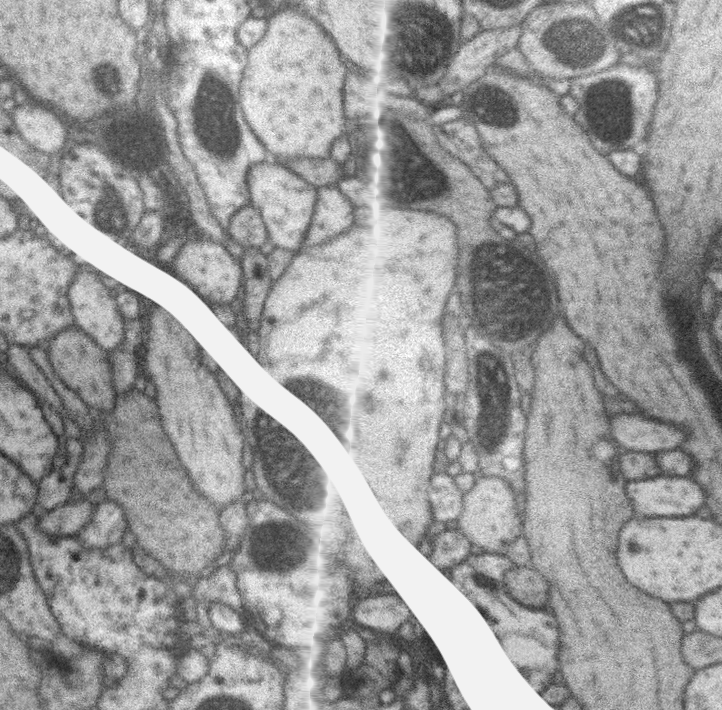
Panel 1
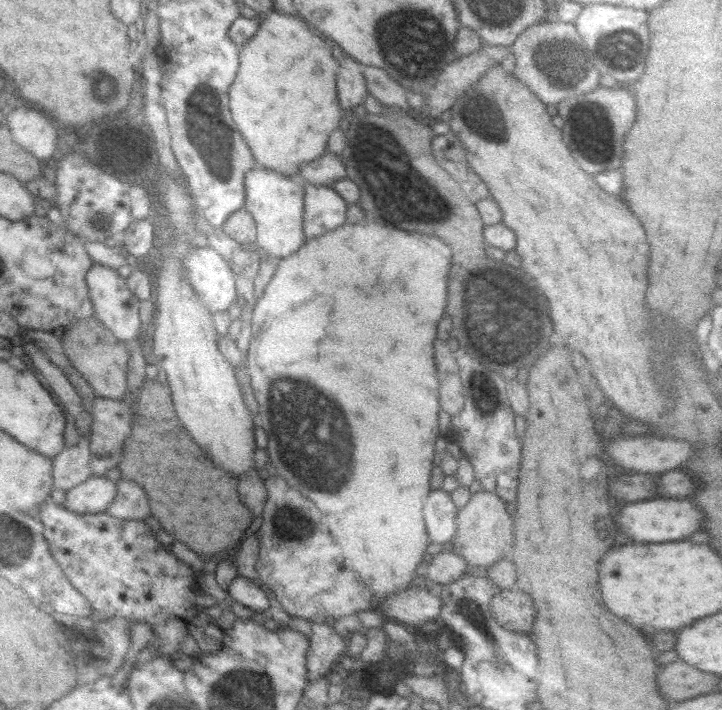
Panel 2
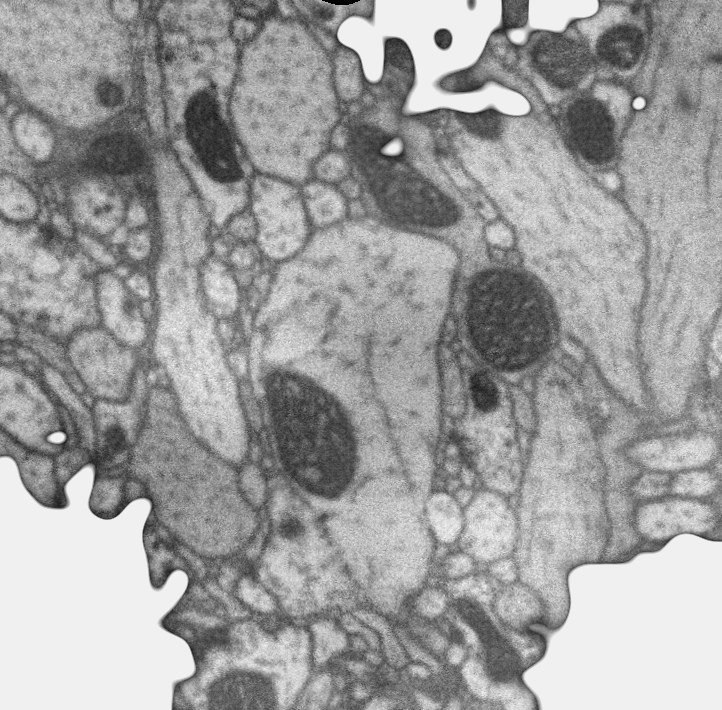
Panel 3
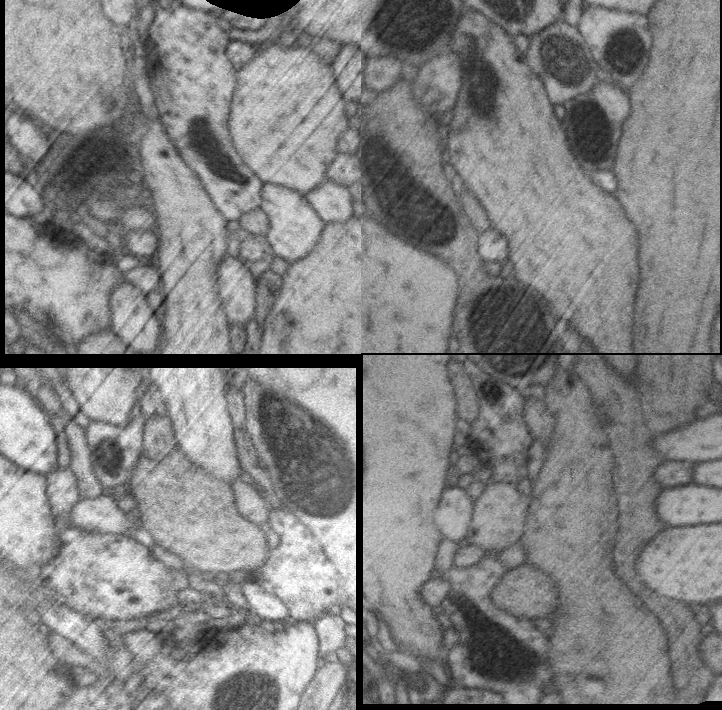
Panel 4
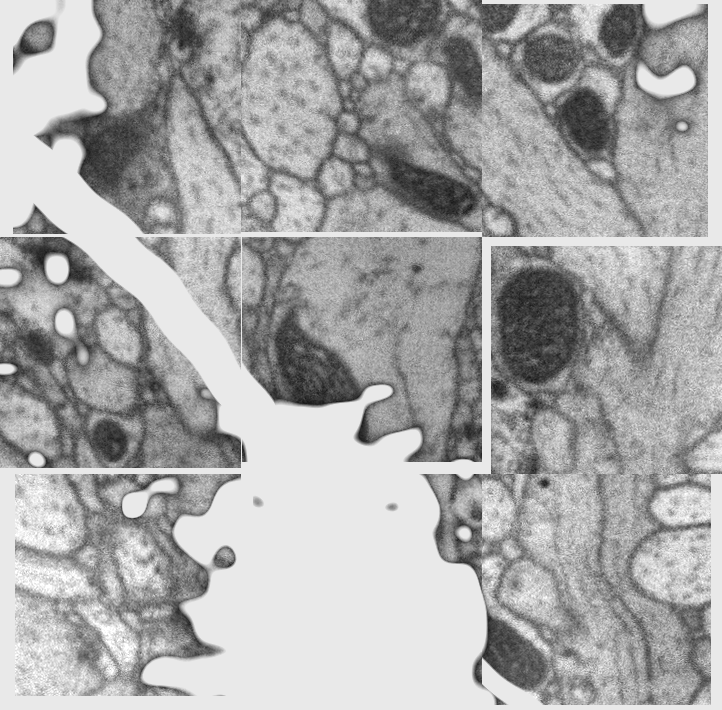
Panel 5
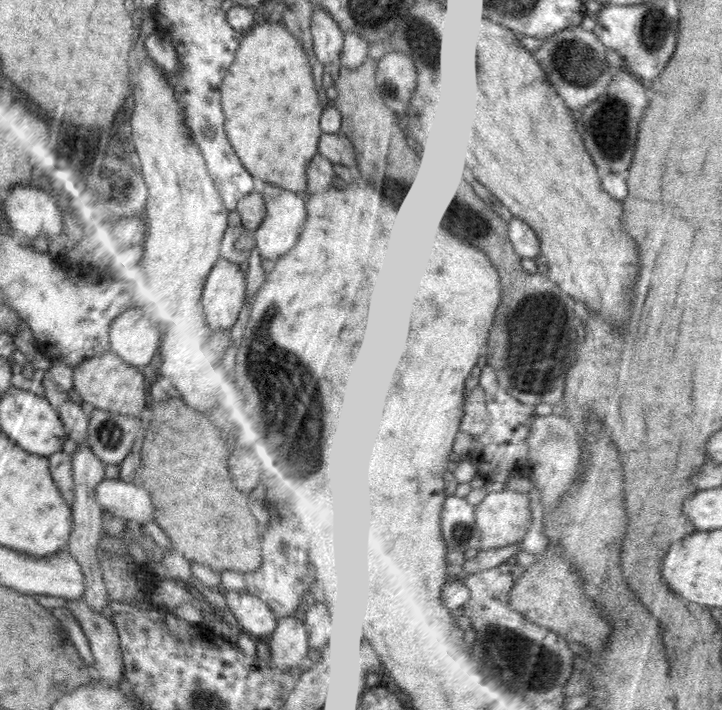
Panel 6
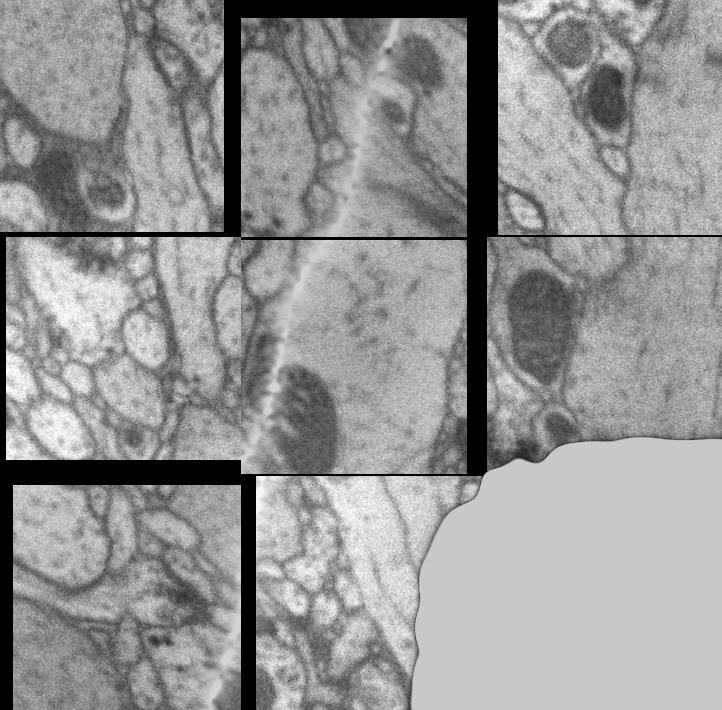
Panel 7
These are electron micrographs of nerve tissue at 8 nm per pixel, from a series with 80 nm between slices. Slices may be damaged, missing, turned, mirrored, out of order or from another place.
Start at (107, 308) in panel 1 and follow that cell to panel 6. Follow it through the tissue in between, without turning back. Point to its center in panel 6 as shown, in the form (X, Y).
(131, 339)

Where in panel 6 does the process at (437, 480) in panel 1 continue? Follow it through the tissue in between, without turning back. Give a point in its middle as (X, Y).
(460, 533)

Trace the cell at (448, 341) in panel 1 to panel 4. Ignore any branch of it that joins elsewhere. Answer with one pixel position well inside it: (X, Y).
(468, 408)

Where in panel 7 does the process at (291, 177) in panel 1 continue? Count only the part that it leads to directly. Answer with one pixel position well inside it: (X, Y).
(267, 268)

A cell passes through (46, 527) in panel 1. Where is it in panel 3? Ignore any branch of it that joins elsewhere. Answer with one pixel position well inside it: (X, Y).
(100, 495)

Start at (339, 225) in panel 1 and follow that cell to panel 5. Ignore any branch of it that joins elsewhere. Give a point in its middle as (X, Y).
(336, 176)

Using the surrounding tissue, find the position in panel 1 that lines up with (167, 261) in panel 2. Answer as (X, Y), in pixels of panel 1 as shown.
(177, 260)

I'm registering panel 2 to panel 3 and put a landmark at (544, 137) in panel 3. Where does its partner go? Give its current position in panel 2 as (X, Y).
(544, 137)

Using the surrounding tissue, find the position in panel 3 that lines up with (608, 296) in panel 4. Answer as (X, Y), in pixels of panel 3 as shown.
(613, 303)

